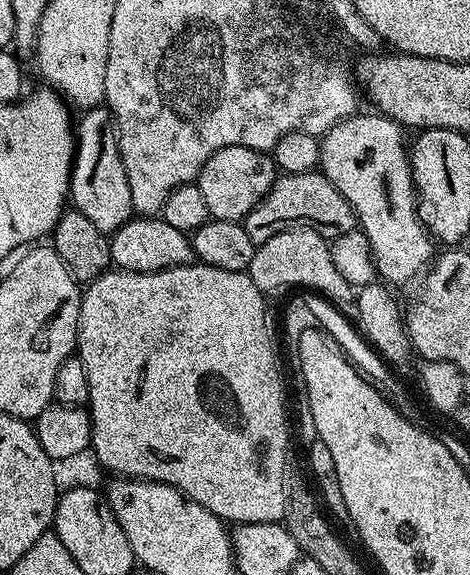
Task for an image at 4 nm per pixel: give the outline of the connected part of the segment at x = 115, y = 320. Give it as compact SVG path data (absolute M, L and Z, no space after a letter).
M192 263L173 267L172 269L162 269L152 273L134 273L124 269L112 268L96 277L94 281L82 290L79 298L79 339L77 342L77 356L85 367L85 379L89 379L89 399L86 408L91 415L91 448L90 452L95 453L95 457L108 469L123 479L142 479L144 481L162 481L164 485L172 485L180 493L196 501L201 507L205 507L213 515L222 517L224 522L238 523L273 523L282 522L287 515L287 505L289 502L288 490L283 487L283 476L287 473L287 405L283 402L283 377L279 374L279 353L275 350L275 329L271 326L271 321L267 318L268 298L254 285L253 279L248 277L246 272L225 271L221 267L213 267L202 263Z

